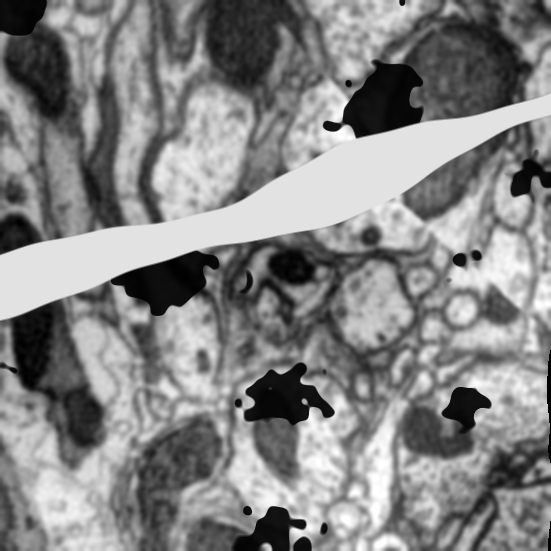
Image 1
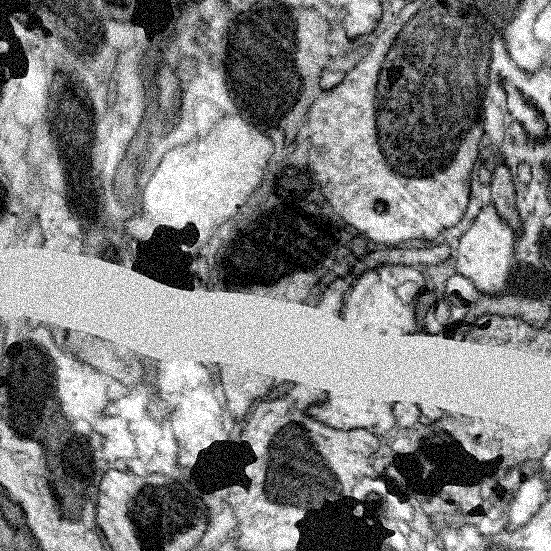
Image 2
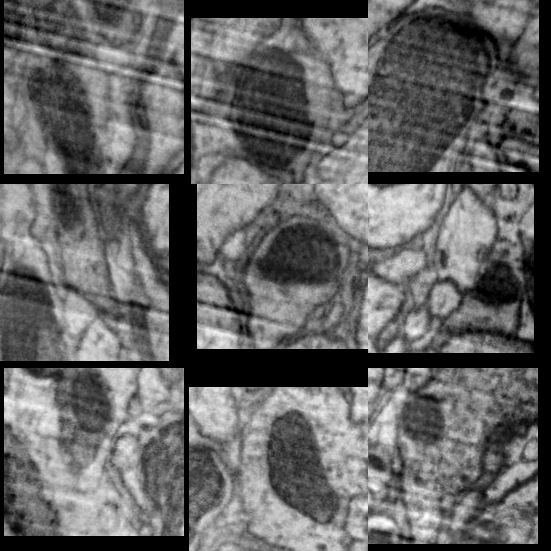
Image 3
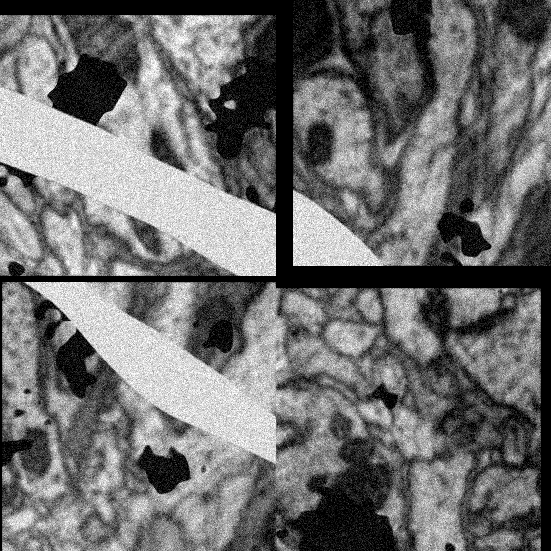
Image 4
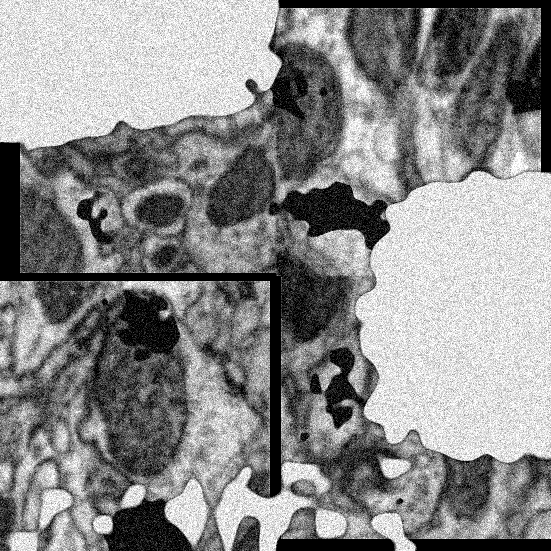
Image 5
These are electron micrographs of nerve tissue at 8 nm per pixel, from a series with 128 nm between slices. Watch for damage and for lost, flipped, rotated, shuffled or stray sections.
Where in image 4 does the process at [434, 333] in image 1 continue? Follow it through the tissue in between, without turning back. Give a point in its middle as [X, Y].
[355, 340]

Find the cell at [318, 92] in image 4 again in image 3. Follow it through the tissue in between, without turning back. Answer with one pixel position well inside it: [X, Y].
[217, 191]

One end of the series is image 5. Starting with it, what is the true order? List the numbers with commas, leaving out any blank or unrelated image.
5, 2, 3, 1, 4

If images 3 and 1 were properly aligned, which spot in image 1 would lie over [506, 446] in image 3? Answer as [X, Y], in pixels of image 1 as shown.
[509, 447]

